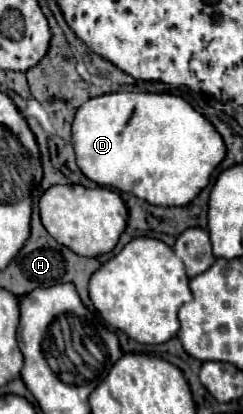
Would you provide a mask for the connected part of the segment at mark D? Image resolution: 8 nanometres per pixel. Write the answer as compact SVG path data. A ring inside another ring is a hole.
M115 92L115 94L103 94L97 98L89 98L83 106L79 106L75 120L73 120L73 148L77 154L77 166L81 168L81 172L89 180L93 180L101 186L111 186L111 188L135 194L135 196L139 196L139 198L143 198L155 206L185 206L185 204L189 204L207 186L211 172L225 158L225 144L221 140L221 134L213 128L213 124L207 118L203 118L199 112L195 112L181 96L155 94L155 92ZM127 104L133 104L133 112L129 114L129 118L127 118Z

